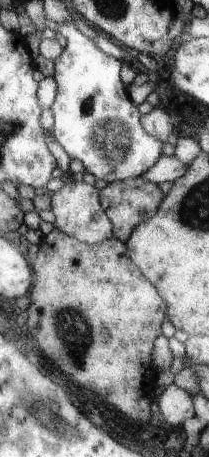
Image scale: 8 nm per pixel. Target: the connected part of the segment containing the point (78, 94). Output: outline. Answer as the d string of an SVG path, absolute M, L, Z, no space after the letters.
M63 22L56 30L67 39L67 45L54 61L58 94L51 105L55 140L70 159L79 159L84 171L108 184L141 176L162 157L163 143L141 127L139 111L131 103L127 87L119 79L124 63L105 55L92 39L81 34L73 22Z

